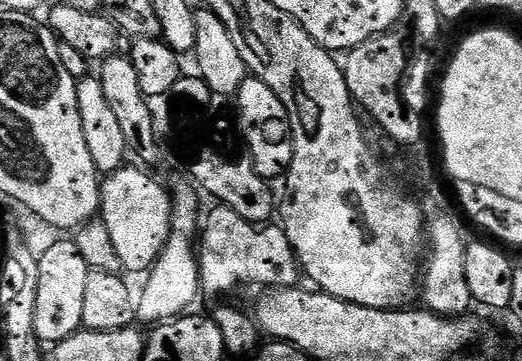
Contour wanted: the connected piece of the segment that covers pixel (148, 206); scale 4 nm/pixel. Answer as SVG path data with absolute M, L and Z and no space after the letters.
M124 166L110 173L99 186L98 215L105 222L121 258L129 273L146 273L157 262L171 234L171 193L162 188L142 167Z

